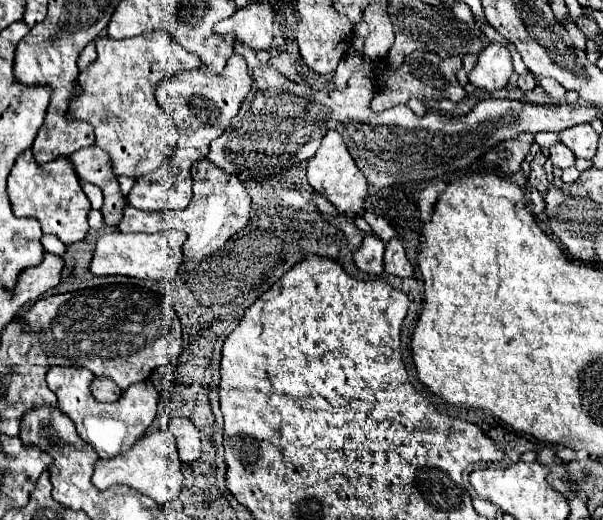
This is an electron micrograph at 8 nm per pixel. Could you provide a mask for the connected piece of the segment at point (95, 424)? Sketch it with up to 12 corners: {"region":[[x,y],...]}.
{"region":[[52,367],[48,387],[102,459],[144,437],[158,407],[152,383],[118,403],[90,393],[84,367]]}

